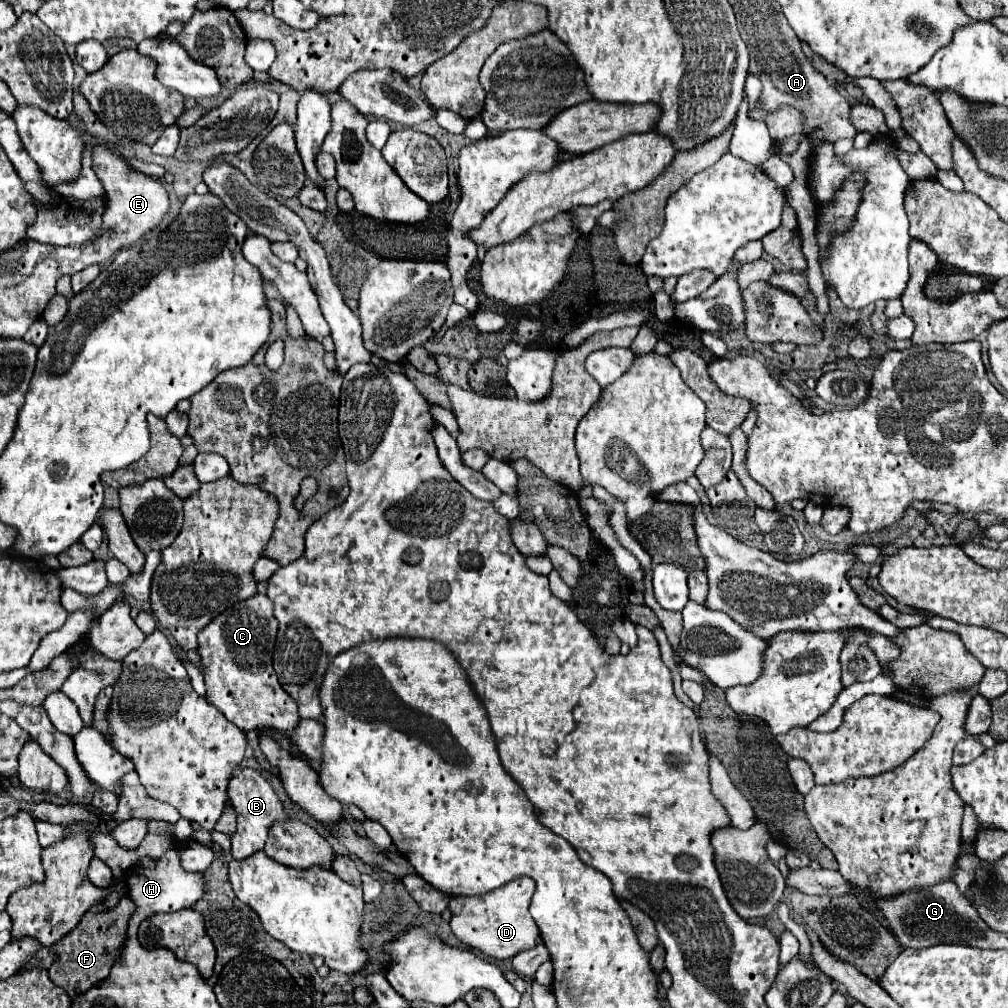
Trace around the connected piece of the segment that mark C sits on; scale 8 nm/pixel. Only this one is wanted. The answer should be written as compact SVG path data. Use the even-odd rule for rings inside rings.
M254 594L216 616L198 632L198 654L206 684L206 702L244 732L266 728L292 732L300 720L296 702L284 692L272 668L276 630L278 624L272 616L272 600L268 600L266 594Z

